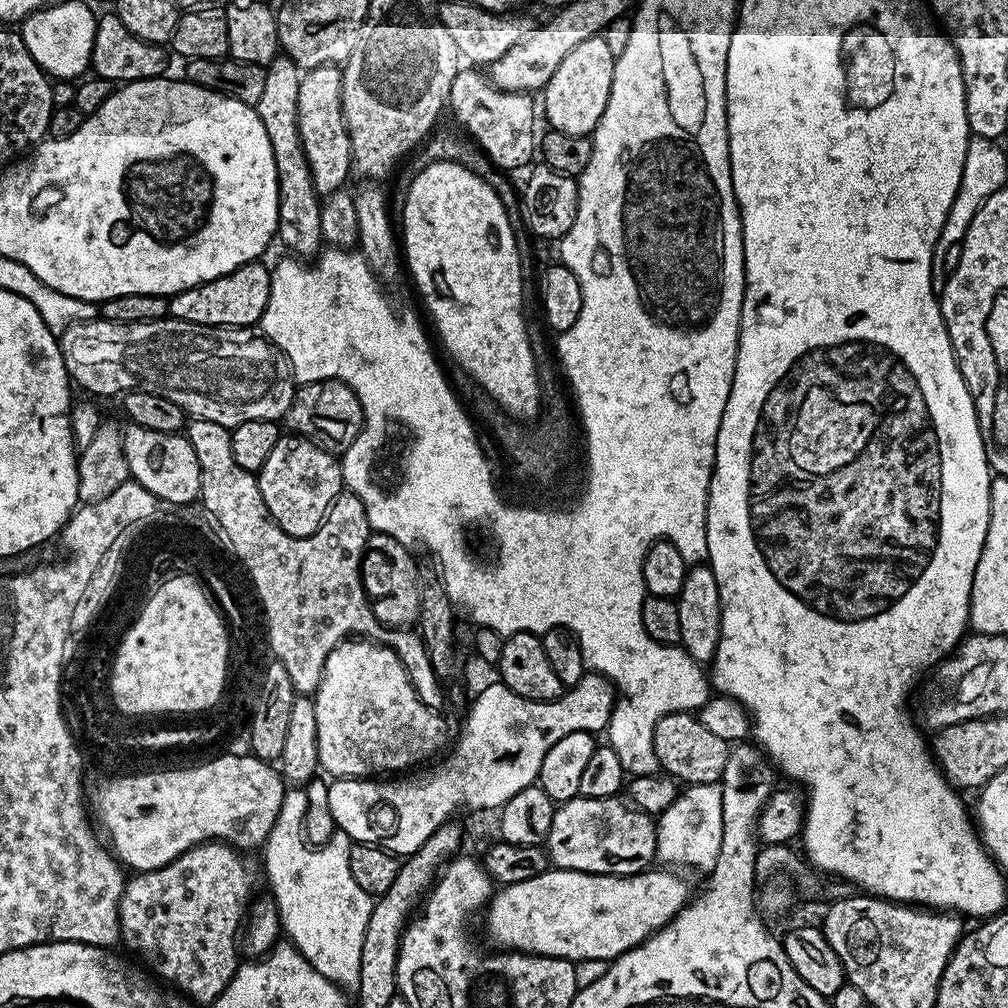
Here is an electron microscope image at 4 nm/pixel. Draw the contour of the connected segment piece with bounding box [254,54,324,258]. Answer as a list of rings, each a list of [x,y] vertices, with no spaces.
[[[283,54],[277,55],[267,65],[262,98],[258,98],[254,107],[258,118],[262,118],[262,126],[266,126],[266,138],[270,138],[270,150],[274,150],[274,166],[278,170],[279,243],[284,243],[293,257],[312,258],[324,244],[320,229],[322,200],[316,193],[314,178],[306,162],[306,150],[302,150],[302,138],[298,134],[298,82],[301,75],[301,69],[293,60]]]

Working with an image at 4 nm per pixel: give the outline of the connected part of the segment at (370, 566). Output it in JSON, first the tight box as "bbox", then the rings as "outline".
{"bbox":[360,532,422,628],"outline":[[[377,532],[369,535],[368,547],[364,549],[364,557],[360,563],[360,581],[364,583],[364,592],[372,606],[372,612],[378,622],[385,628],[404,628],[407,624],[415,625],[420,619],[420,589],[422,579],[416,573],[416,560],[411,556],[409,545],[398,542],[386,534]]]}

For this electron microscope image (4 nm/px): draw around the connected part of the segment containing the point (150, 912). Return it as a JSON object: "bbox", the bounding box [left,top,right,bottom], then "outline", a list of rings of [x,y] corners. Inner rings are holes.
{"bbox":[120,842,258,1005],"outline":[[[223,842],[196,844],[166,866],[149,872],[136,872],[133,880],[131,877],[124,885],[120,899],[122,944],[130,951],[137,952],[161,976],[159,979],[165,985],[173,984],[176,987],[173,989],[183,993],[193,1005],[212,1005],[218,994],[226,990],[230,978],[234,978],[236,969],[242,963],[238,941],[254,900],[252,891],[256,888],[256,872],[258,876],[257,861],[255,864],[248,856],[251,855]]]}

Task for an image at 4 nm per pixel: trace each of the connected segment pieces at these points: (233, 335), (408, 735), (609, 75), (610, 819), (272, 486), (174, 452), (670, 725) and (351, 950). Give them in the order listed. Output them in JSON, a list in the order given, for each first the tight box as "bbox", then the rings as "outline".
[{"bbox":[58,318,298,430],"outline":[[[97,318],[94,320],[87,320],[86,322],[82,322],[81,324],[75,324],[74,326],[70,326],[68,329],[65,330],[65,332],[59,333],[58,339],[60,341],[60,349],[62,350],[62,358],[66,362],[66,370],[68,371],[69,377],[73,385],[80,387],[81,384],[81,386],[84,387],[86,391],[93,392],[93,394],[88,393],[91,394],[93,397],[116,395],[116,397],[119,397],[121,393],[123,393],[125,390],[135,390],[138,392],[153,392],[154,394],[158,394],[162,398],[170,398],[170,402],[178,402],[178,406],[182,406],[182,410],[189,417],[198,420],[205,420],[206,422],[218,422],[218,426],[222,426],[223,428],[231,430],[233,428],[237,428],[237,426],[239,426],[239,424],[241,424],[242,422],[250,422],[251,420],[279,421],[281,418],[287,417],[288,411],[290,410],[290,402],[294,398],[294,394],[296,393],[296,389],[298,387],[297,381],[294,379],[292,374],[292,368],[288,364],[287,356],[283,356],[280,353],[280,349],[277,348],[275,344],[271,344],[269,340],[265,340],[263,335],[256,334],[256,337],[254,337],[252,340],[252,336],[250,333],[251,331],[248,330],[237,330],[235,328],[211,328],[209,324],[195,324],[194,322],[182,322],[181,320],[174,320],[171,318],[165,318],[163,320],[147,320],[146,322],[134,322],[133,324],[117,324],[114,320]]]},{"bbox":[314,638,444,778],"outline":[[[349,638],[347,640],[343,640],[338,647],[334,650],[330,650],[330,658],[326,658],[326,666],[322,670],[322,678],[320,679],[320,685],[318,686],[318,690],[314,694],[314,699],[316,701],[316,717],[318,718],[318,758],[320,759],[320,768],[323,771],[329,772],[329,777],[332,778],[380,778],[385,774],[404,774],[409,770],[415,769],[417,766],[423,765],[420,764],[423,760],[428,760],[432,755],[435,754],[436,751],[439,750],[440,747],[444,744],[444,720],[440,717],[440,714],[437,714],[433,709],[427,708],[426,705],[422,702],[422,698],[418,698],[418,694],[416,693],[416,687],[412,685],[411,678],[408,677],[408,670],[405,664],[405,661],[402,659],[400,661],[400,656],[395,652],[392,648],[387,648],[384,644],[376,644],[380,642],[373,642],[368,638]]]},{"bbox":[542,35,616,136],"outline":[[[603,35],[591,36],[586,38],[586,42],[578,42],[578,46],[574,46],[574,50],[570,50],[570,54],[566,54],[566,58],[562,58],[558,70],[554,70],[550,82],[545,84],[542,89],[542,95],[544,95],[542,116],[543,119],[544,116],[548,119],[547,127],[551,131],[562,134],[582,134],[583,136],[591,136],[595,132],[598,122],[606,110],[606,102],[610,98],[610,86],[614,82],[616,58],[614,54],[610,54]]]},{"bbox":[547,795,657,876],"outline":[[[579,795],[575,800],[563,801],[555,809],[547,832],[549,861],[557,868],[607,876],[633,876],[649,871],[656,860],[657,821],[647,812],[621,800]]]},{"bbox":[259,434,344,534],"outline":[[[284,434],[259,470],[260,493],[268,515],[279,528],[286,530],[286,534],[314,534],[344,488],[340,460],[332,457],[327,450],[323,443],[310,440],[307,436]]]},{"bbox":[123,423,200,506],"outline":[[[129,423],[127,427],[123,433],[129,477],[146,486],[157,501],[164,503],[165,500],[172,506],[195,501],[200,494],[200,467],[198,454],[194,454],[194,446],[190,446],[187,435],[158,434],[158,430],[146,430],[134,423]]]},{"bbox":[654,712,729,785],"outline":[[[671,712],[660,719],[658,726],[654,726],[654,754],[661,769],[677,781],[685,780],[685,785],[717,783],[726,770],[729,751],[729,741],[706,730],[692,712]]]},{"bbox":[262,786,374,990],"outline":[[[292,786],[285,791],[278,818],[262,845],[262,872],[263,875],[264,872],[268,875],[268,884],[272,887],[270,896],[276,902],[283,935],[292,947],[298,949],[306,958],[306,962],[310,962],[310,966],[314,966],[314,970],[322,973],[327,980],[334,981],[341,989],[352,990],[360,980],[362,938],[366,938],[366,922],[370,922],[374,900],[366,894],[366,890],[362,890],[362,886],[358,886],[358,882],[354,882],[354,874],[350,874],[348,852],[352,849],[353,841],[348,839],[346,833],[333,831],[333,836],[321,848],[307,848],[304,845],[304,836],[300,831],[304,828],[308,800],[310,801],[309,793],[303,787]]]}]

